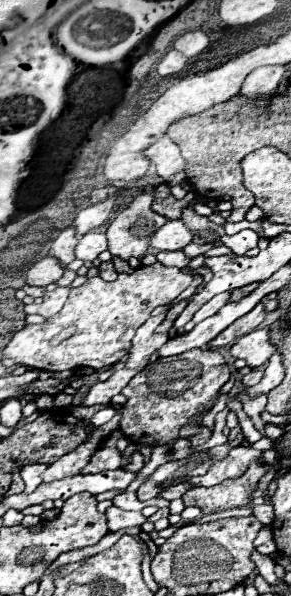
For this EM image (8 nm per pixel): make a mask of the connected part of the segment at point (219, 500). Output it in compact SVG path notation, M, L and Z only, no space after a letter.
M253 460L241 478L225 480L213 488L189 488L183 494L183 502L185 506L199 506L203 514L213 512L217 508L247 506L251 502L251 492L255 490L259 478L269 470L273 470L271 464Z

